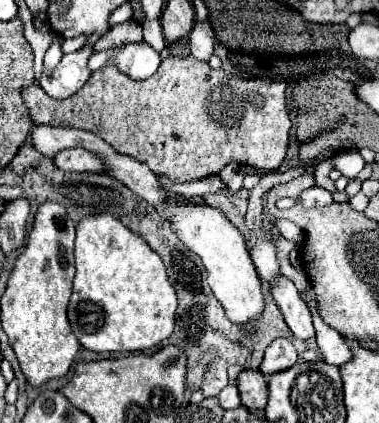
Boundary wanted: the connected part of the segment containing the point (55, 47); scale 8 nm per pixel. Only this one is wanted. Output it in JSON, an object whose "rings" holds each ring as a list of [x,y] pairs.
{"rings":[[[53,35],[53,43],[51,43],[51,47],[47,49],[47,53],[45,53],[45,67],[51,71],[59,61],[61,61],[61,57],[63,57],[63,51],[61,51],[61,37],[57,37],[57,35]]]}

